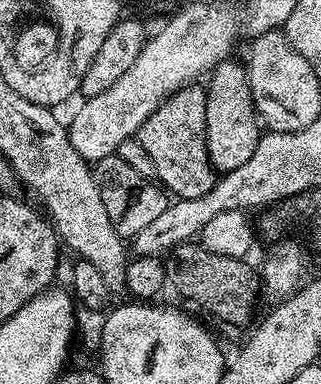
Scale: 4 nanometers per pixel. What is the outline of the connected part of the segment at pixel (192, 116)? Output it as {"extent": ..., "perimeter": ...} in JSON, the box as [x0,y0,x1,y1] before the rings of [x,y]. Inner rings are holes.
{"extent":[136,84,216,199],"perimeter":[[[201,84],[176,91],[143,123],[136,137],[156,165],[156,178],[175,198],[200,199],[216,180],[206,146],[206,91]]]}

